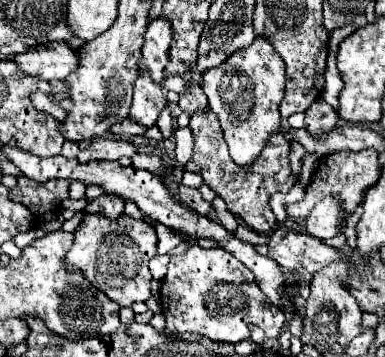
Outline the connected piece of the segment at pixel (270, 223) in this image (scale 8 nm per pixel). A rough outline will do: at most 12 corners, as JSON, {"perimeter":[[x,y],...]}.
{"perimeter":[[193,113],[185,171],[249,229],[271,233],[269,199],[297,183],[291,145],[273,133],[257,161],[229,157],[217,115]]}

